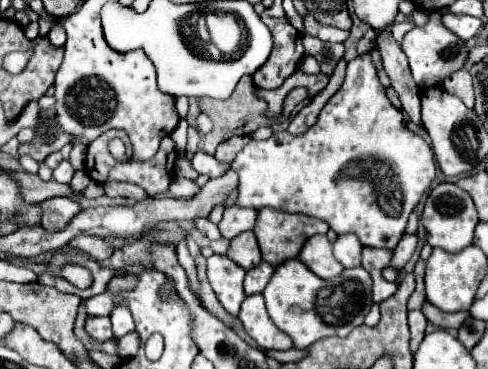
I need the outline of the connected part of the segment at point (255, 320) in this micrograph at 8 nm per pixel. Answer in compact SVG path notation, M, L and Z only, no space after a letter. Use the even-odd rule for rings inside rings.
M249 295L245 297L241 305L239 319L247 331L249 337L255 339L255 343L261 349L277 349L277 351L287 351L293 347L293 341L289 335L279 331L271 317L267 315L263 295Z

